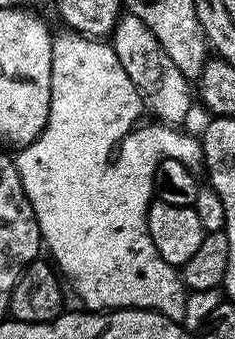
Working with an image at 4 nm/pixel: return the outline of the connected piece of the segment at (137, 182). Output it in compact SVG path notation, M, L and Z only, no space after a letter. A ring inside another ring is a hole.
M73 32L67 33L67 38L54 38L52 48L52 100L50 101L50 111L46 127L42 129L42 135L32 144L21 147L17 151L16 161L20 180L24 184L24 192L34 209L34 215L38 221L38 227L42 233L42 241L45 249L50 249L49 257L53 265L60 271L61 277L65 279L72 289L78 293L78 298L83 302L85 309L90 312L105 312L107 310L155 310L156 313L170 318L173 322L181 323L183 302L187 296L187 289L182 285L181 273L156 252L156 244L152 244L152 236L148 232L148 220L146 210L150 207L154 192L154 174L158 166L166 158L180 160L189 170L195 172L203 169L202 144L201 141L186 142L186 138L173 126L158 121L153 114L147 110L142 102L140 92L128 80L128 72L124 72L124 67L120 65L120 60L116 56L113 45L106 40L95 40L89 36L83 36Z

